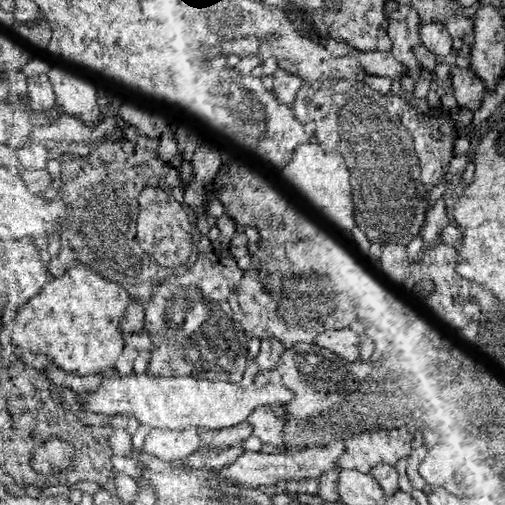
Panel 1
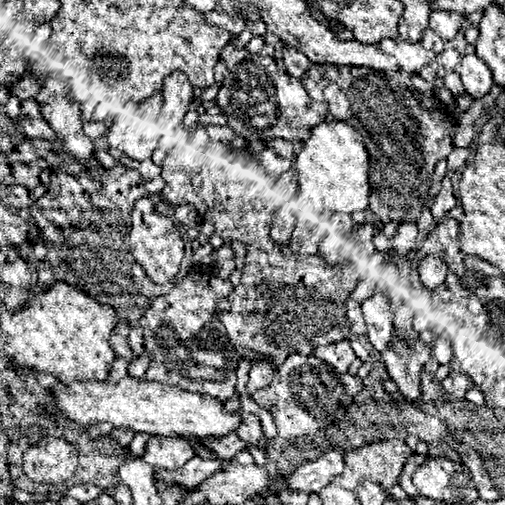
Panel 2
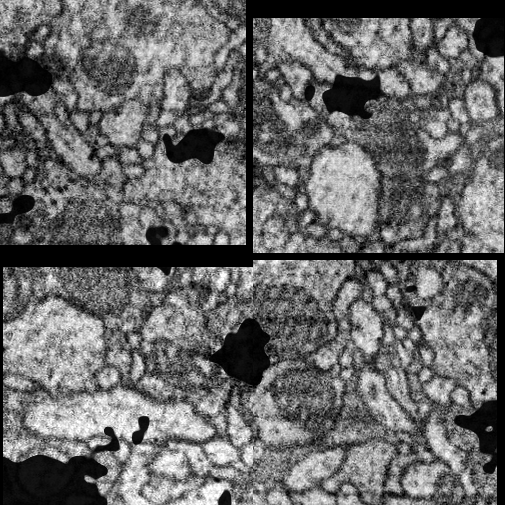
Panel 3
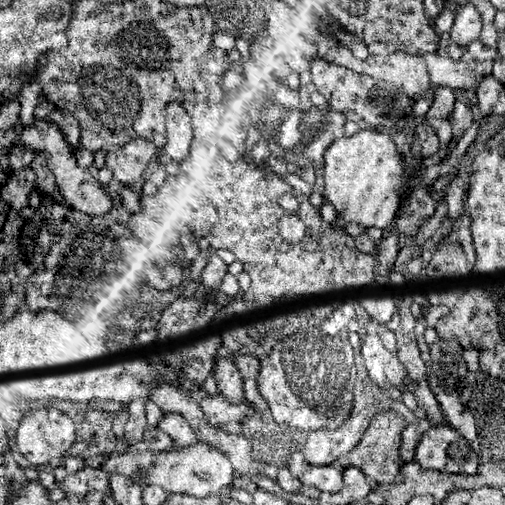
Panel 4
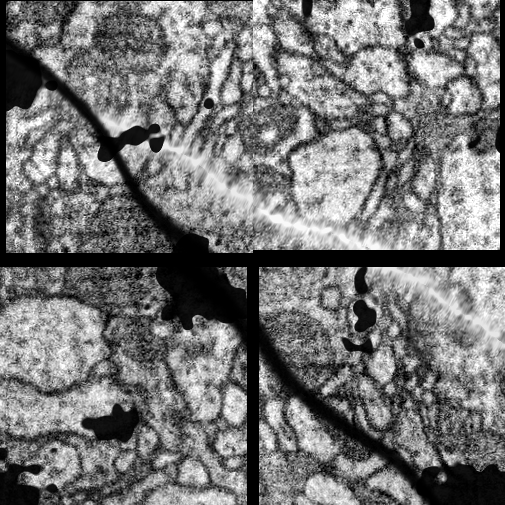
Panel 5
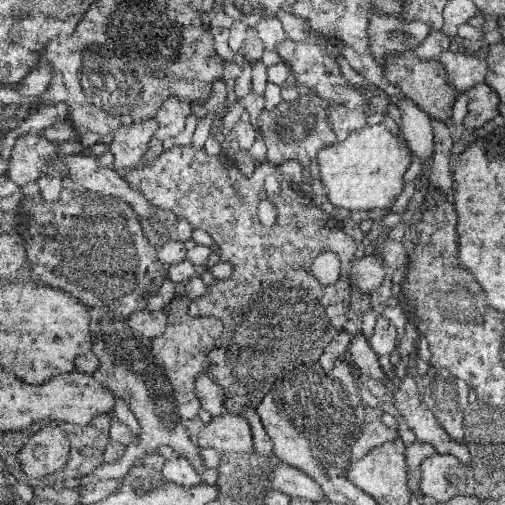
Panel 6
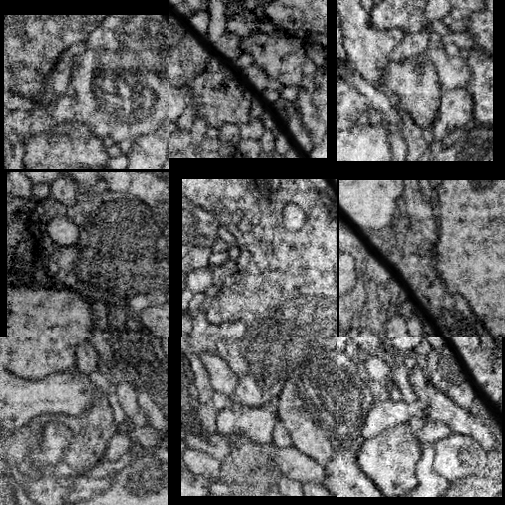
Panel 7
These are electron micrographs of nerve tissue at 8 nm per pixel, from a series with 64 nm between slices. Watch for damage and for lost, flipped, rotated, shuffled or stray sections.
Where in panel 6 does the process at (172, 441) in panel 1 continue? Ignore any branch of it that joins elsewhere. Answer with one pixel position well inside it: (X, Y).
(178, 471)

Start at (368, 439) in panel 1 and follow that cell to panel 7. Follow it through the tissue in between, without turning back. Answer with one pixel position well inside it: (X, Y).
(389, 458)

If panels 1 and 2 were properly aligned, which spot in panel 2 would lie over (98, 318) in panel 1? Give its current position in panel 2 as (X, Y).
(91, 331)

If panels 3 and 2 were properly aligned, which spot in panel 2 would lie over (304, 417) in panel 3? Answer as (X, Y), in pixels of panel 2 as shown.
(318, 414)

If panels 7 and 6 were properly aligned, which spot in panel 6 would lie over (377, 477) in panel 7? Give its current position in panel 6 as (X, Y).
(372, 492)

